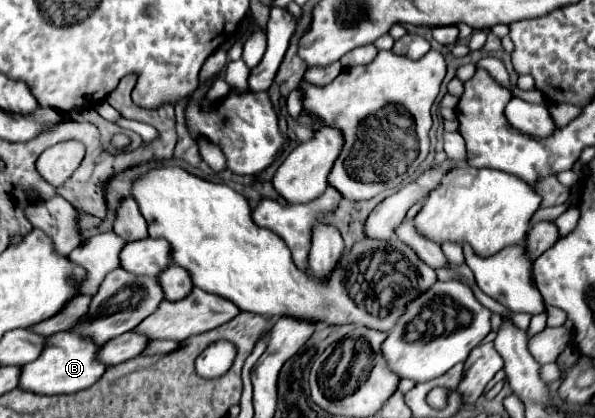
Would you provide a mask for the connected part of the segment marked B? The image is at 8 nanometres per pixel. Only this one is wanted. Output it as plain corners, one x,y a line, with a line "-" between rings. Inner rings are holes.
56,333
46,339
46,349
42,355
22,367
20,375
20,389
34,391
42,395
54,393
76,393
80,389
88,389
94,385
106,371
106,365
96,359
100,345
96,345
90,337
80,333

